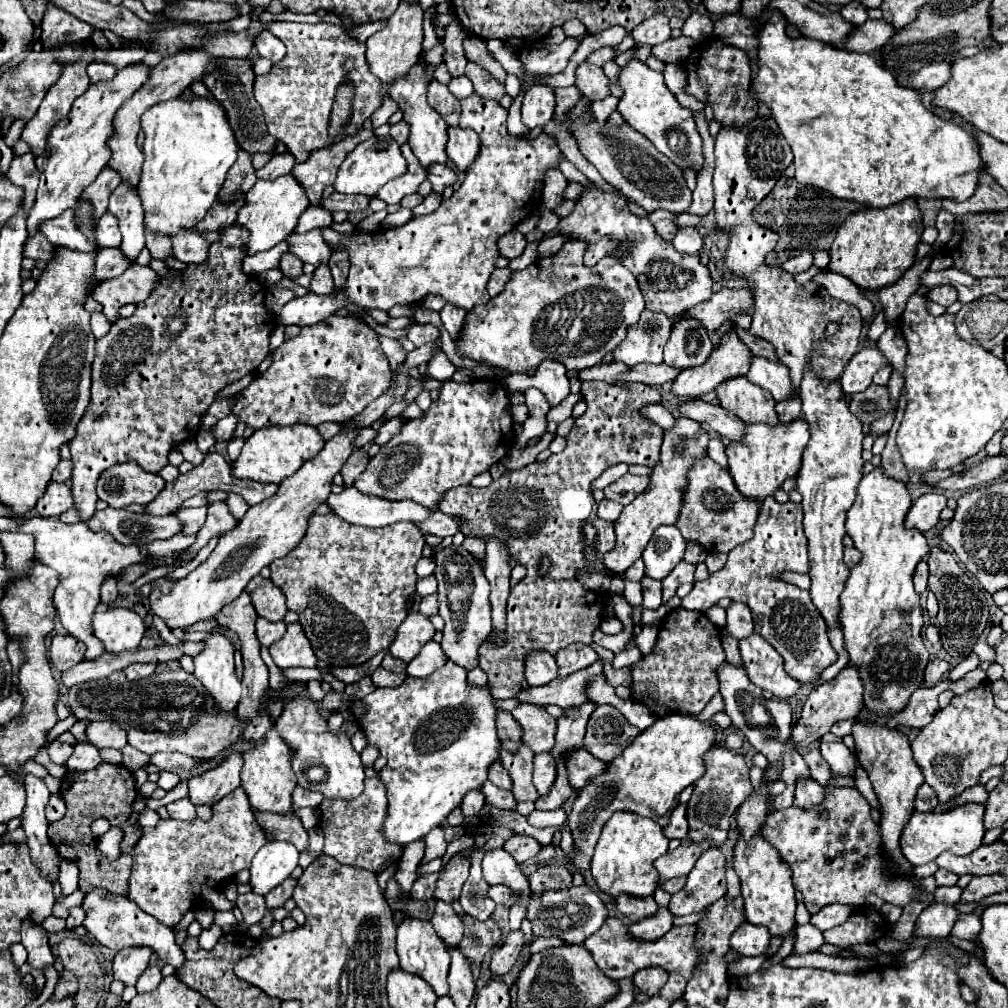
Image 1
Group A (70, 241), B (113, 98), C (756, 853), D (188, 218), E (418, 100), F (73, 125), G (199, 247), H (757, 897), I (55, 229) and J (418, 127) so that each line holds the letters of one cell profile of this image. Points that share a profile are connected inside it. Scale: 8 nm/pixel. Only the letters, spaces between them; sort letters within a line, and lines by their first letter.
A I
B F
C H
D
E J
G

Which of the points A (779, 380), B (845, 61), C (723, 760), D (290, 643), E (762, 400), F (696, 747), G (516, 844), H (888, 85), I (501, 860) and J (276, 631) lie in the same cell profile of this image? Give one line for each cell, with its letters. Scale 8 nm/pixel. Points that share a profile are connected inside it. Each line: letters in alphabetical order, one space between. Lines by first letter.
A
B H
C
D
E
F
G
I
J

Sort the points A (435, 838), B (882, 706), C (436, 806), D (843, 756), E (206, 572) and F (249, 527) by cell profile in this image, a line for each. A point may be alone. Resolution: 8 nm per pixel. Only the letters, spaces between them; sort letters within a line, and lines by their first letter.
A
B
C
D
E F

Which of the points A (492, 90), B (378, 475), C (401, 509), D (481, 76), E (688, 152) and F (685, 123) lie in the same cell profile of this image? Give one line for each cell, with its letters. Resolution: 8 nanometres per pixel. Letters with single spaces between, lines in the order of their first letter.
A D
B
C
E F

